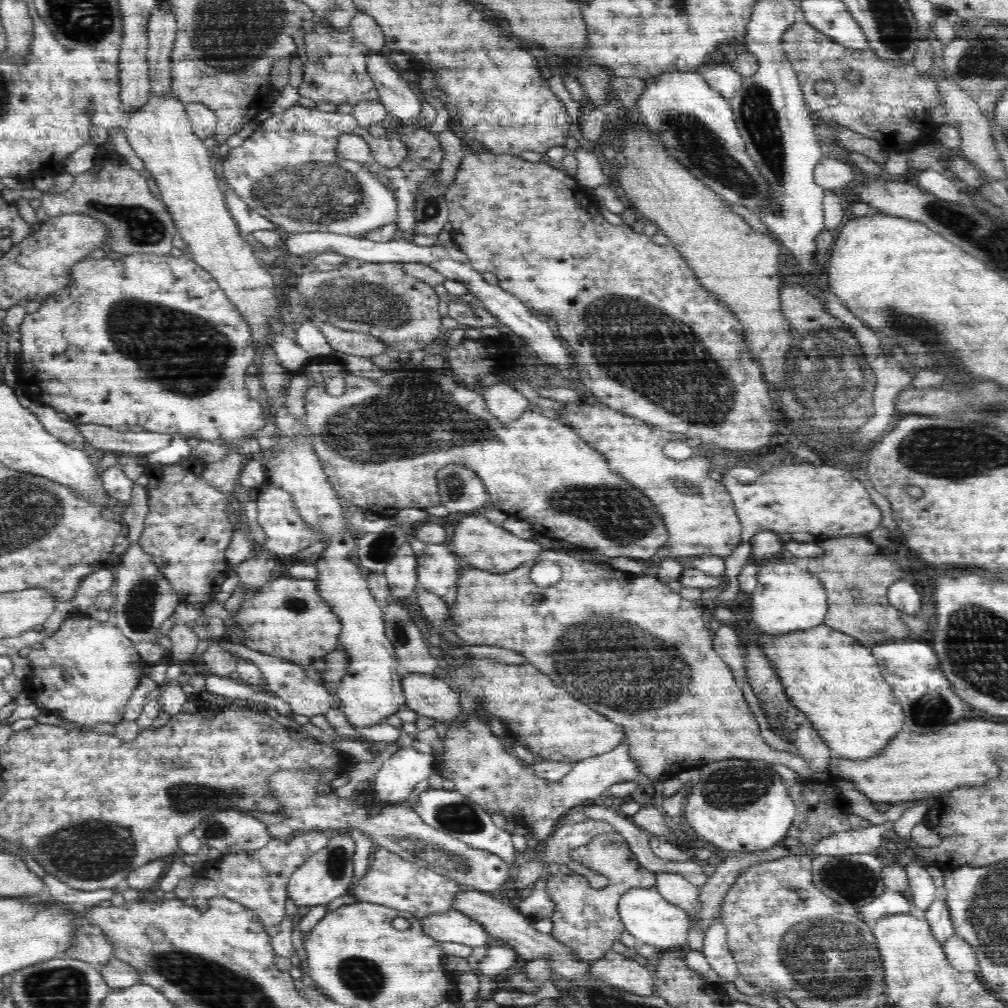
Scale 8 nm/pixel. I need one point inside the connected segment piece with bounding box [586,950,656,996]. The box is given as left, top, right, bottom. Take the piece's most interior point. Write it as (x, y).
(624, 973)

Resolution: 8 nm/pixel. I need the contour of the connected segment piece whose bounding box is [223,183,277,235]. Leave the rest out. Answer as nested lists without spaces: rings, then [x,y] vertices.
[[[223,183],[225,193],[225,203],[229,207],[234,220],[237,221],[238,228],[241,228],[243,235],[256,230],[274,230],[277,226],[268,218],[264,218],[261,214],[253,211],[238,195]]]

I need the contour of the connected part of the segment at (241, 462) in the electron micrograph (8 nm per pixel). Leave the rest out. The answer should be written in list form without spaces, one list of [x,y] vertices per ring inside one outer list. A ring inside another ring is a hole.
[[[232,453],[225,459],[215,463],[206,464],[202,477],[210,486],[222,493],[231,492],[236,484],[238,474],[241,473],[248,459],[240,453]]]

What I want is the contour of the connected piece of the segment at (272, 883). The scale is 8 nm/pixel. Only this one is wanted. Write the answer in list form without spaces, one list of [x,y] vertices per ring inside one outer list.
[[[297,832],[284,839],[272,838],[268,844],[252,852],[227,853],[220,862],[212,862],[204,868],[191,893],[191,902],[196,902],[198,911],[208,910],[208,900],[216,896],[226,897],[257,912],[262,926],[274,926],[285,917],[287,885],[290,876],[314,853],[326,848],[331,835],[325,832]]]

